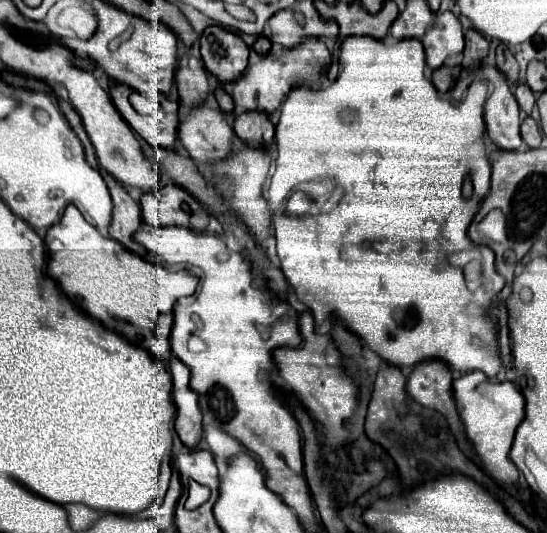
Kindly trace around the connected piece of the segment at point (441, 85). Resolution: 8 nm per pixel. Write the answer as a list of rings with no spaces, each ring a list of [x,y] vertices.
[[[442,65],[432,73],[432,83],[440,93],[446,93],[448,87],[452,87],[452,75],[460,73],[460,65],[450,67],[450,65]]]

